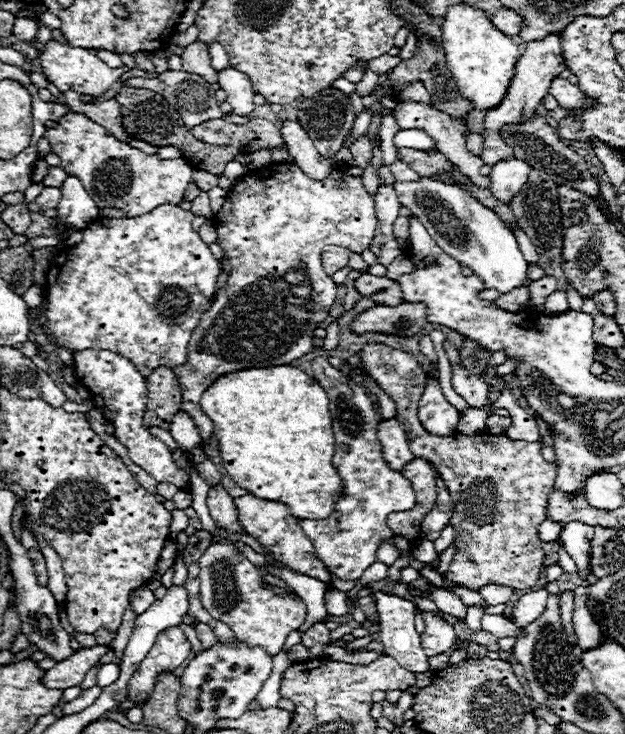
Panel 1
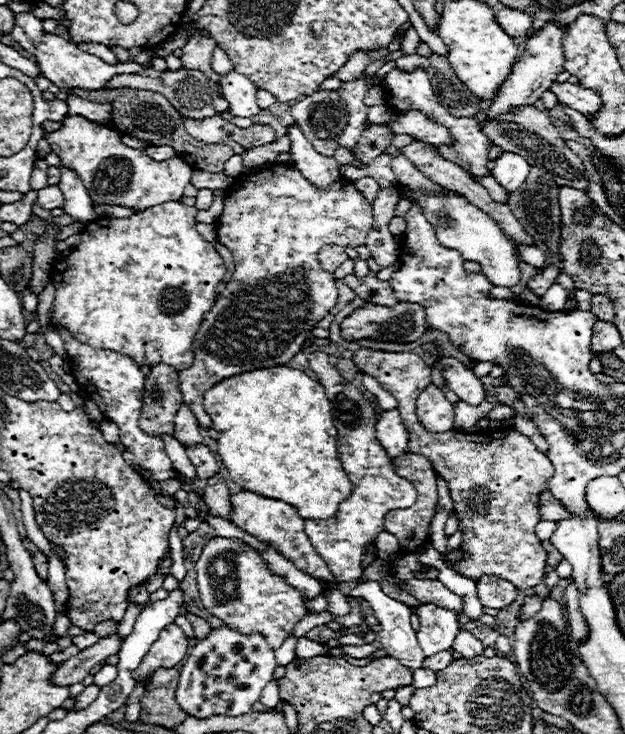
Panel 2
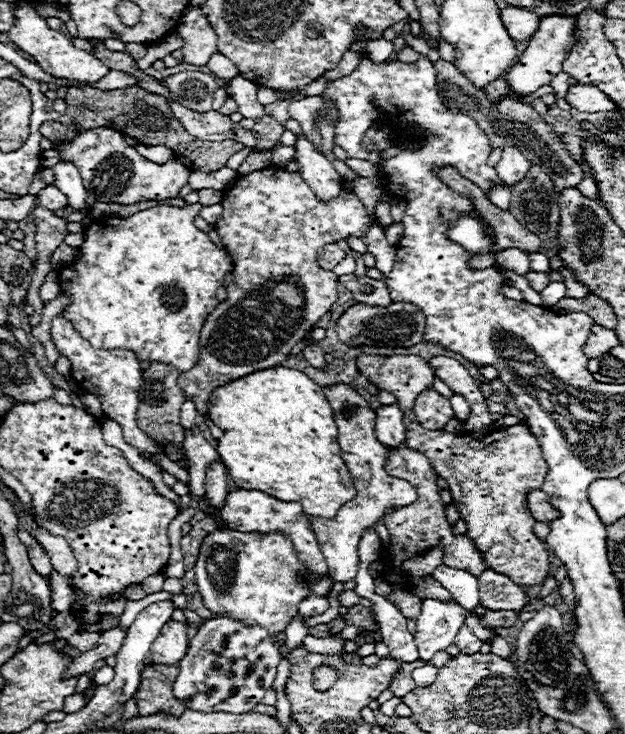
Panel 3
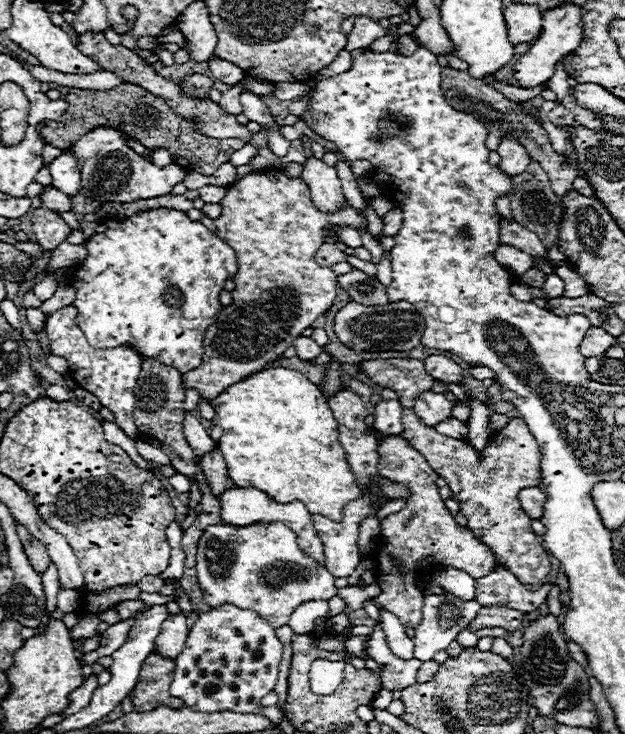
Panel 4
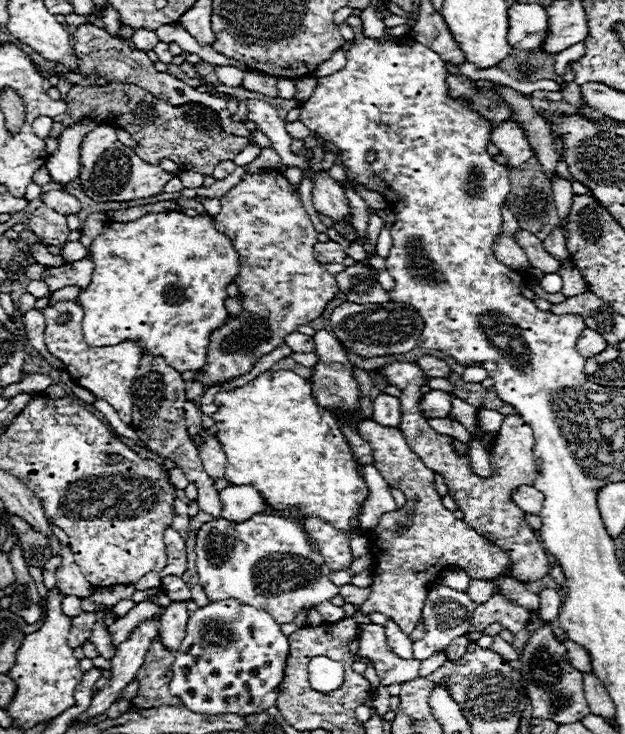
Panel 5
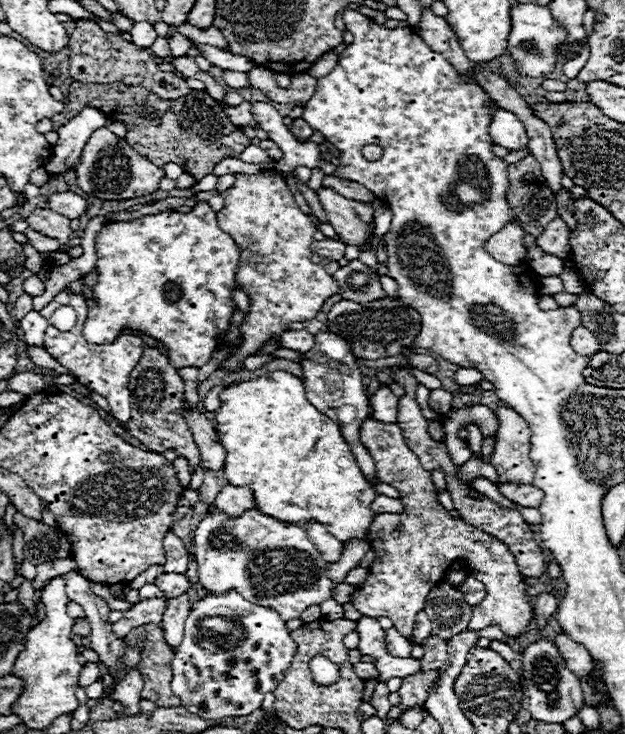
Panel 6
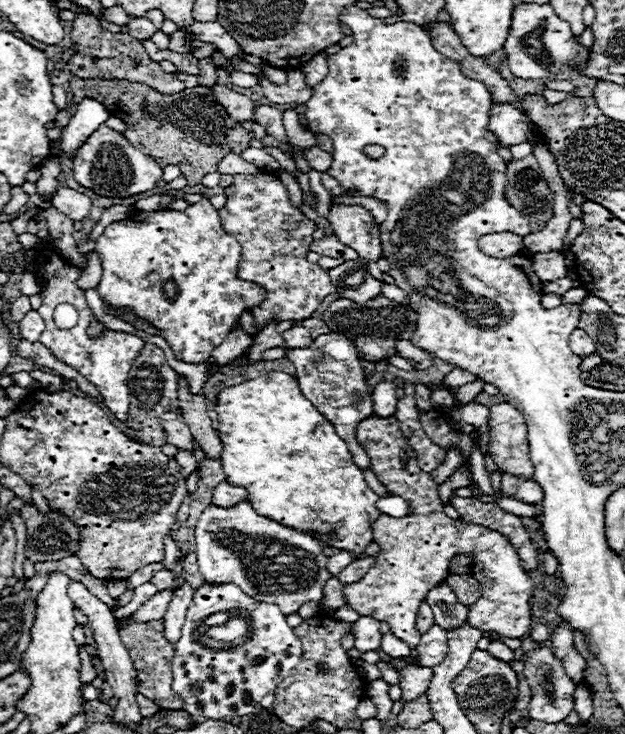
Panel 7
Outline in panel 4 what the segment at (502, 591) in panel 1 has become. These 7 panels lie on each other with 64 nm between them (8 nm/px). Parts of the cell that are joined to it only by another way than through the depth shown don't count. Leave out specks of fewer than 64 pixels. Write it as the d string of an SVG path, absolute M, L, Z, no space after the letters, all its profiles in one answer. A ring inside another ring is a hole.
M498 568L488 576L476 580L476 602L482 606L506 606L518 612L532 612L540 608L546 600L552 584L546 582L536 591L524 590L524 585L518 582L508 570Z

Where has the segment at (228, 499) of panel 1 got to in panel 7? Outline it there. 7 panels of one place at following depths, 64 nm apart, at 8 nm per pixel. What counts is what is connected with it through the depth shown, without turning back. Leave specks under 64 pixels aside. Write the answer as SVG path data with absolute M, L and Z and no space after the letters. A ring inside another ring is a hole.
M180 376L180 412L184 416L184 422L188 424L194 440L202 446L204 454L208 458L222 458L222 442L212 428L212 420L208 418L206 400L202 394L192 396L188 392L186 380Z

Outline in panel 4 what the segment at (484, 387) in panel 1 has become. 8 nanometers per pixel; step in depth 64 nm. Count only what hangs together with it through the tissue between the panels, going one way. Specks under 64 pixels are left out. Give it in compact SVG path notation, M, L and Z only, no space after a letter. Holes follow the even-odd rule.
M428 356L424 360L426 368L428 368L428 374L436 380L442 380L442 382L448 382L448 384L458 384L458 386L464 386L464 374L462 374L462 368L446 358L446 356ZM470 398L470 418L466 422L468 426L468 442L480 452L484 448L484 444L491 436L490 414L492 410L486 406L486 402L478 400L478 398Z

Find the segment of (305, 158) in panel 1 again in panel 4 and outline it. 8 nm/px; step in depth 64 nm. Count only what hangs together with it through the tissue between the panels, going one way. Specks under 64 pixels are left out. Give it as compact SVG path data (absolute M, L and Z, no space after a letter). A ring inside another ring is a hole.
M308 156L302 164L302 180L312 190L312 200L316 200L316 208L332 212L332 208L340 208L340 204L344 202L338 172L324 160Z

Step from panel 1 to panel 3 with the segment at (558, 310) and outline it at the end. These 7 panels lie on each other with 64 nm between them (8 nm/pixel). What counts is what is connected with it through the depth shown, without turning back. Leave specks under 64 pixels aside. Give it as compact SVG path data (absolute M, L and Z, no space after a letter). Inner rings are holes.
M550 282L540 294L542 294L542 306L554 308L566 296L566 286L562 282Z

